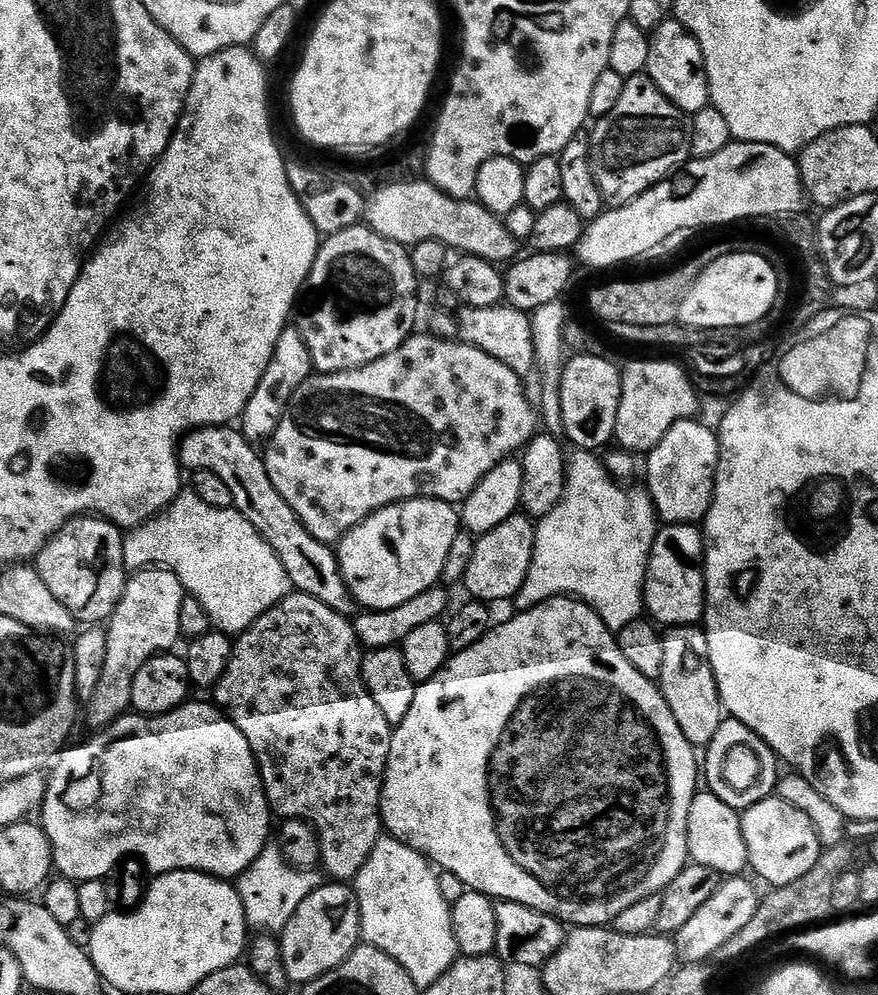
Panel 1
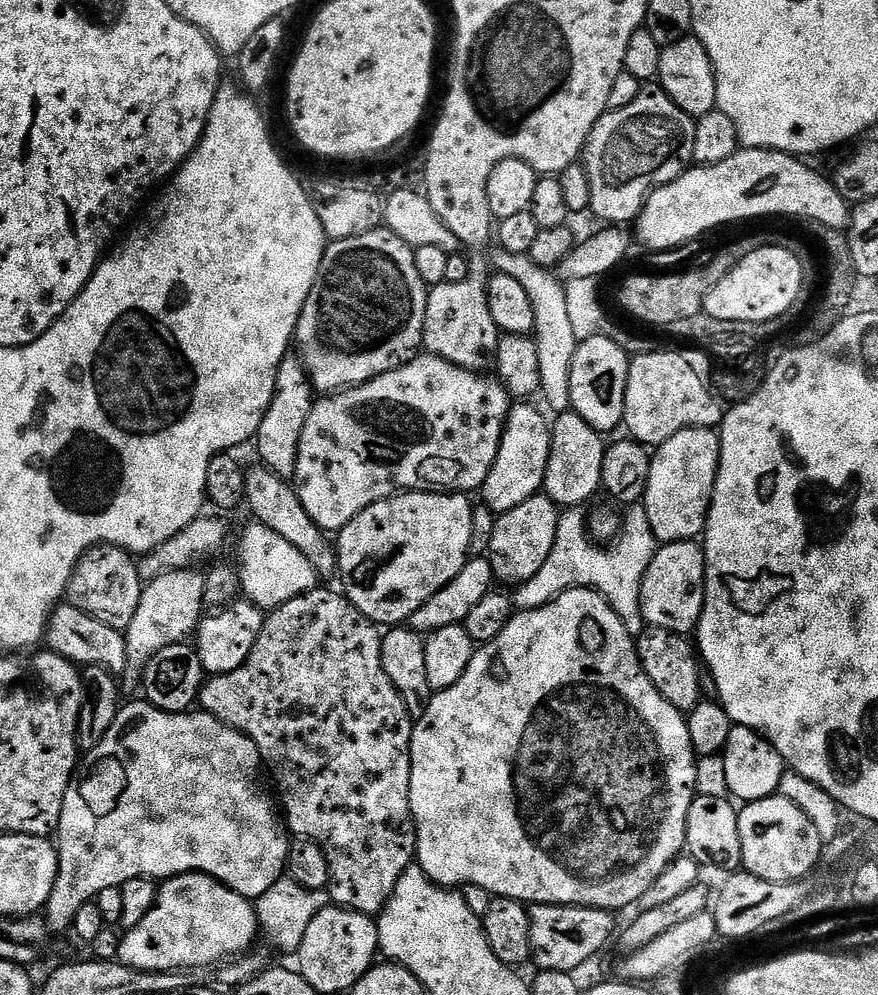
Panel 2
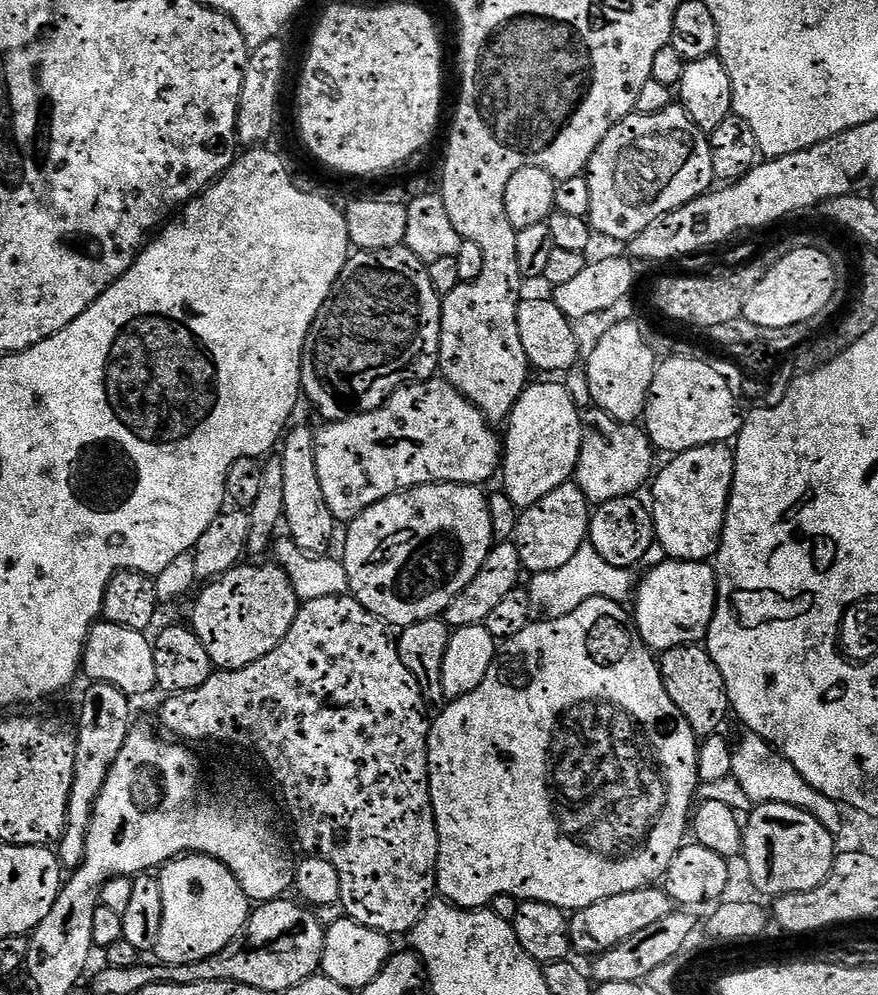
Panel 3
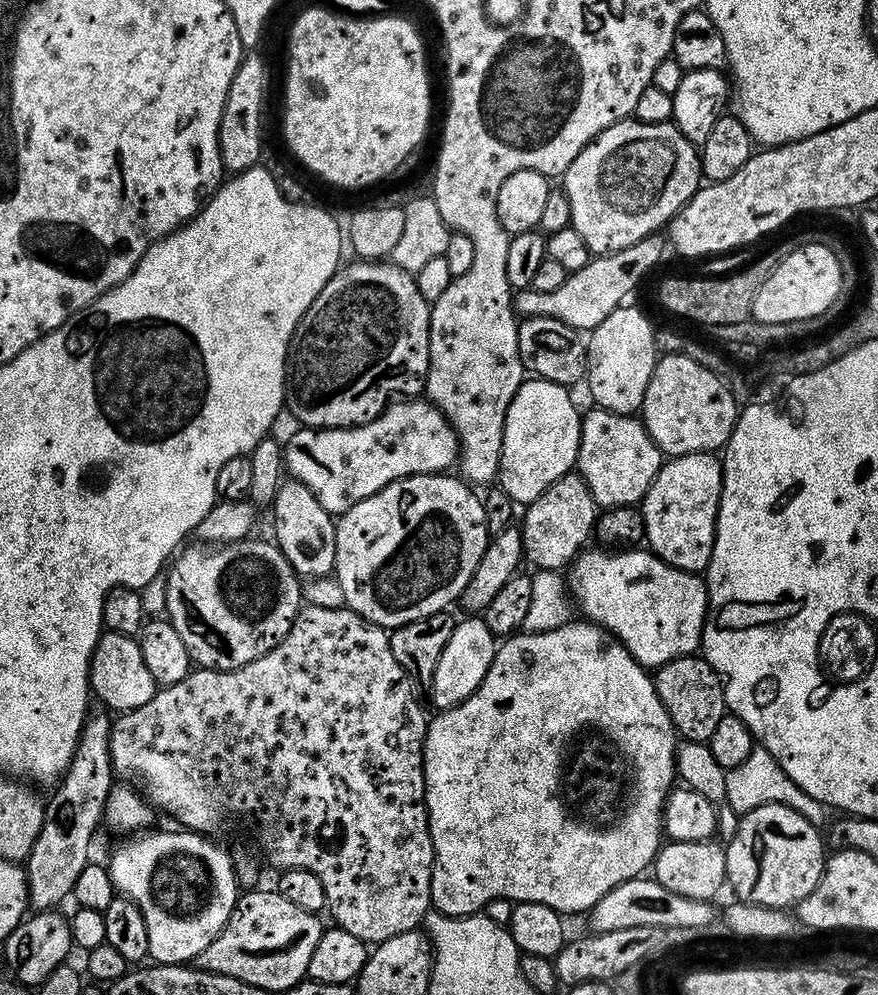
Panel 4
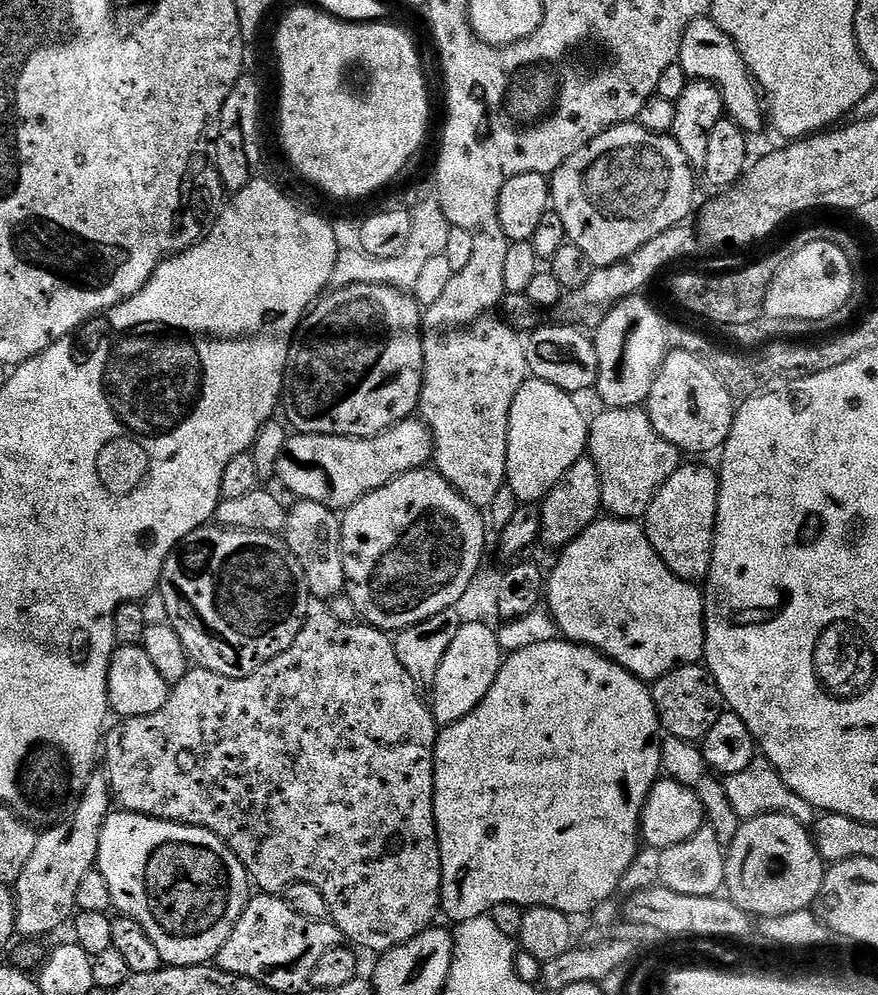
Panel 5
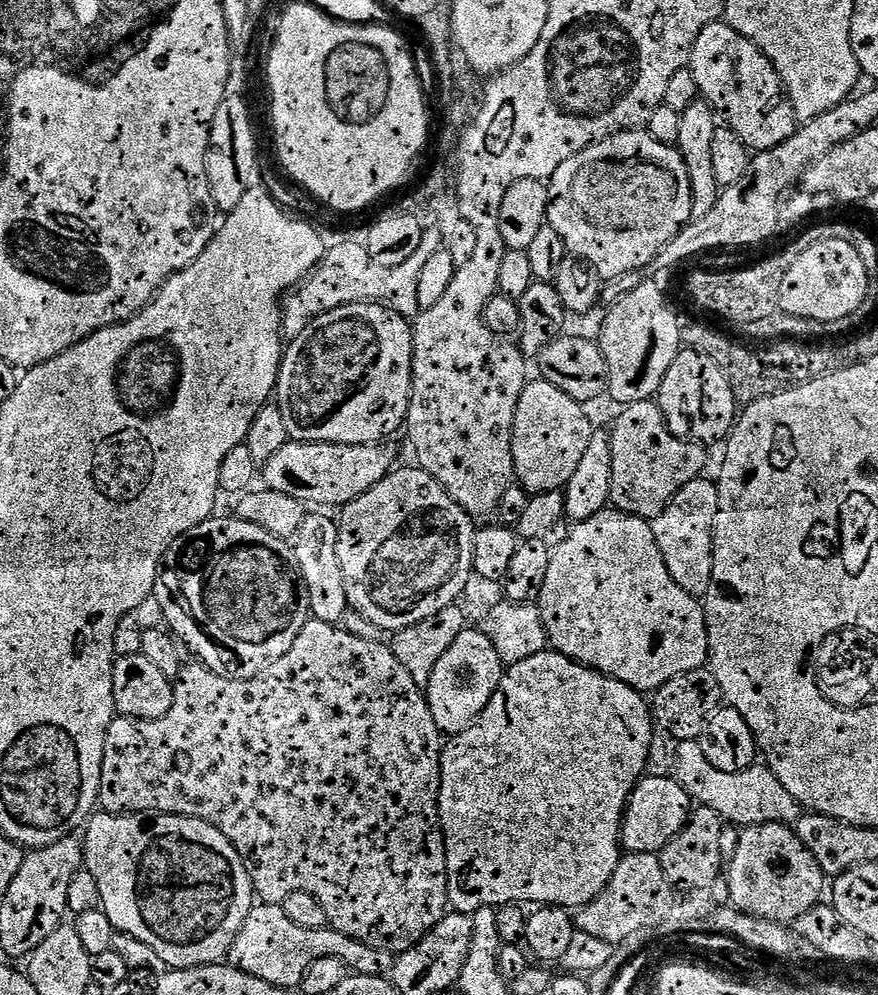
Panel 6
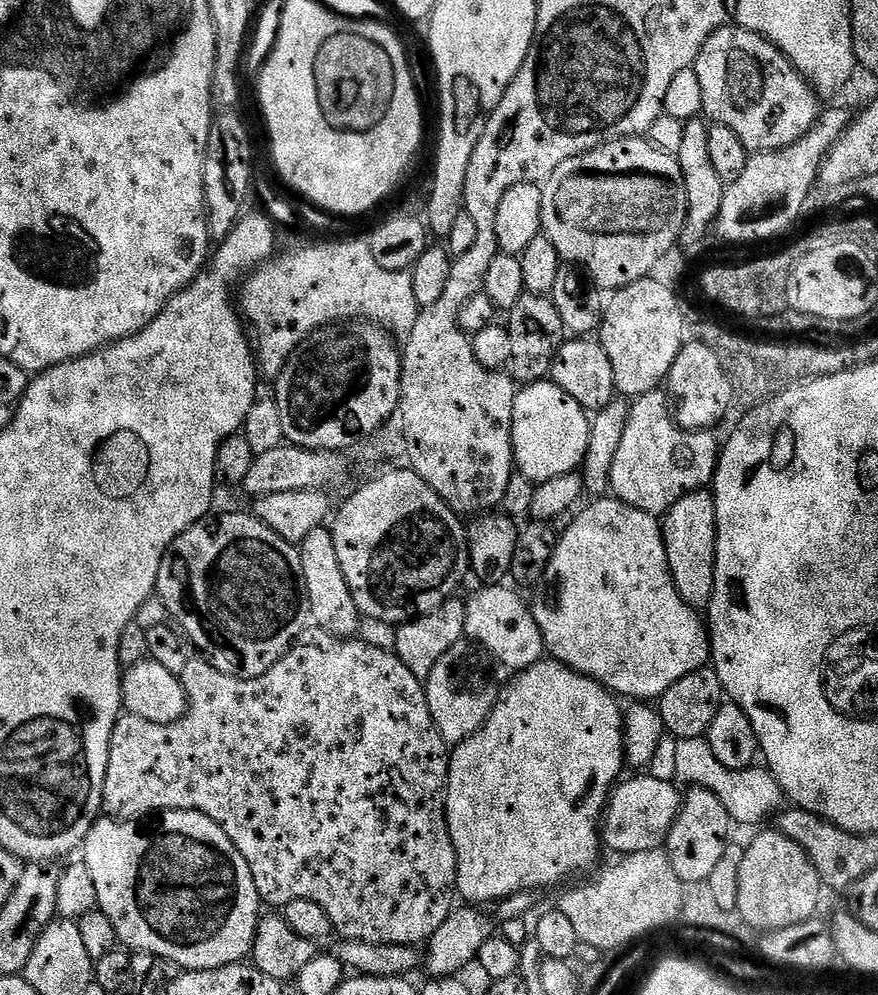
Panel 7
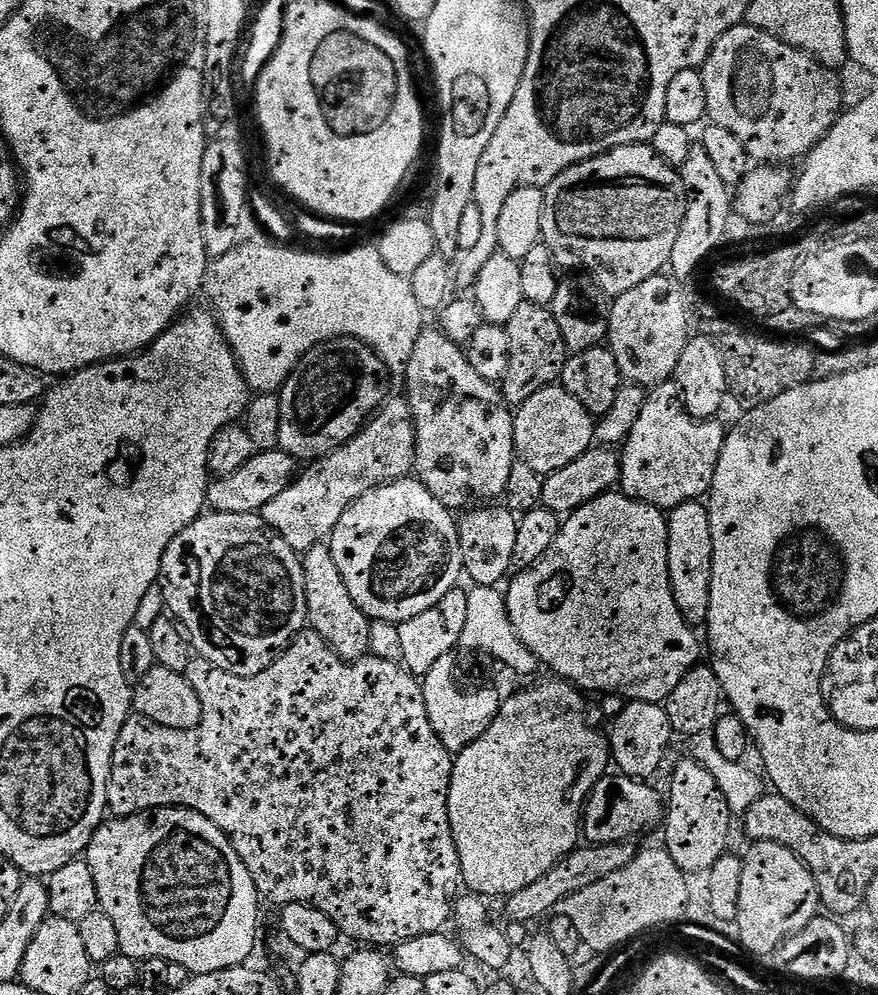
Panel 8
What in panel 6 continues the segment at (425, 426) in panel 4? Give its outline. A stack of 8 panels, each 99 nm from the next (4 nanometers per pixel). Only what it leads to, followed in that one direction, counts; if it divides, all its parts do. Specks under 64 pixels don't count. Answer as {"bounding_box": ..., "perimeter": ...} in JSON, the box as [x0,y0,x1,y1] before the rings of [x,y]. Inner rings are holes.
{"bounding_box":[262,442,393,506],"perimeter":[[[289,442],[262,465],[262,484],[278,494],[290,494],[308,506],[337,504],[343,506],[356,500],[366,490],[382,482],[393,471],[392,452],[383,443],[359,444],[301,444]]]}

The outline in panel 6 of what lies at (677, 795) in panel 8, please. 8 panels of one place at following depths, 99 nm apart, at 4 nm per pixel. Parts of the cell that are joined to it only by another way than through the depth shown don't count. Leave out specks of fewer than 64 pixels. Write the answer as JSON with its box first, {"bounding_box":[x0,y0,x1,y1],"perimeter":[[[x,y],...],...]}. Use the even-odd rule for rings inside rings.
{"bounding_box":[658,806,725,893],"perimeter":[[[700,806],[689,815],[686,826],[658,853],[662,870],[672,887],[682,893],[707,892],[717,886],[725,862],[720,841],[725,821],[713,808]]]}

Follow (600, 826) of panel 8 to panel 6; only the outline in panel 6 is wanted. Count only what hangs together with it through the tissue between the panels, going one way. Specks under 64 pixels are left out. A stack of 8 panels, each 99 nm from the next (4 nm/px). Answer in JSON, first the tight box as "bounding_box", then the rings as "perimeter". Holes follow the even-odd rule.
{"bounding_box":[620,775,693,853],"perimeter":[[[645,775],[636,783],[636,788],[624,808],[624,821],[620,827],[623,851],[660,853],[686,826],[693,808],[693,797],[688,796],[686,790],[682,790],[680,783],[671,775]]]}

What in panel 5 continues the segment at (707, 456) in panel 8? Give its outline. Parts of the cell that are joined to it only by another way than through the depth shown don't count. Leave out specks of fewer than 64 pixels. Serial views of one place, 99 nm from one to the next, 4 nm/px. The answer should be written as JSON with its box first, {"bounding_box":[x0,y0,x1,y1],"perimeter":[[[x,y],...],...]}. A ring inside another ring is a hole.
{"bounding_box":[587,408,682,521],"perimeter":[[[604,408],[596,417],[591,417],[588,425],[587,455],[591,456],[594,466],[598,466],[600,479],[600,503],[609,517],[617,520],[639,521],[648,512],[653,498],[660,487],[682,467],[682,453],[658,430],[654,430],[654,422],[650,422],[647,411],[639,408]]]}

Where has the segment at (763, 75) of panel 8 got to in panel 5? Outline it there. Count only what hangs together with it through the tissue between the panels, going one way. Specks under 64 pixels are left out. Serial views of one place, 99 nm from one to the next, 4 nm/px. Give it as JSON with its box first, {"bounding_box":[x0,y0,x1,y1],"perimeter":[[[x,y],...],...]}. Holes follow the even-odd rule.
{"bounding_box":[678,18,766,134],"perimeter":[[[701,18],[686,26],[678,63],[688,80],[705,80],[719,90],[727,119],[733,120],[745,133],[753,134],[766,124],[766,108],[762,103],[761,89],[748,71],[742,54],[738,54],[738,46],[734,46],[734,42],[717,26],[715,20]]]}

